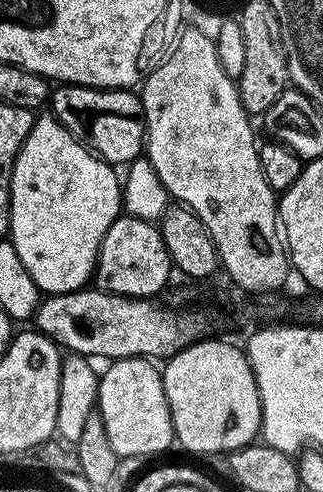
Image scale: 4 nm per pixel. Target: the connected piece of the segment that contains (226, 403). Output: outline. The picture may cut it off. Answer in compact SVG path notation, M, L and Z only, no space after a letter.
M204 339L170 358L162 370L165 395L169 399L171 418L175 424L178 444L184 445L191 453L233 454L247 446L256 444L263 431L263 408L253 367L246 352L227 341Z

